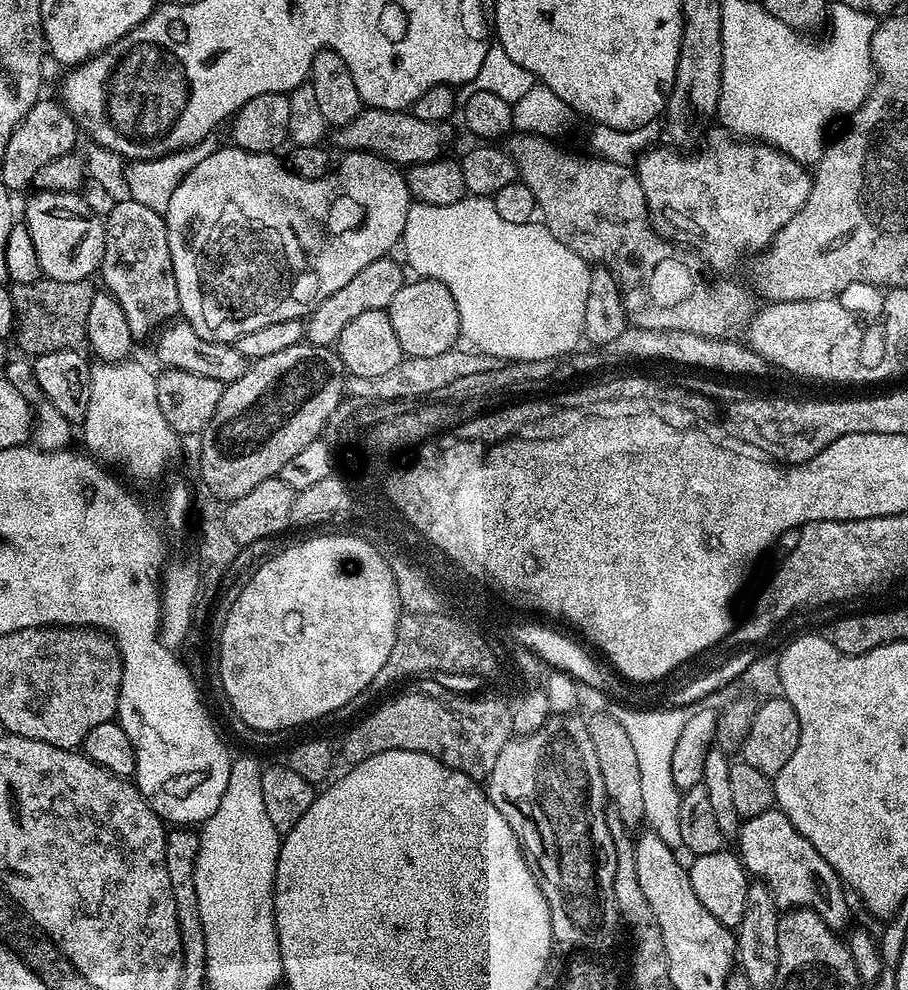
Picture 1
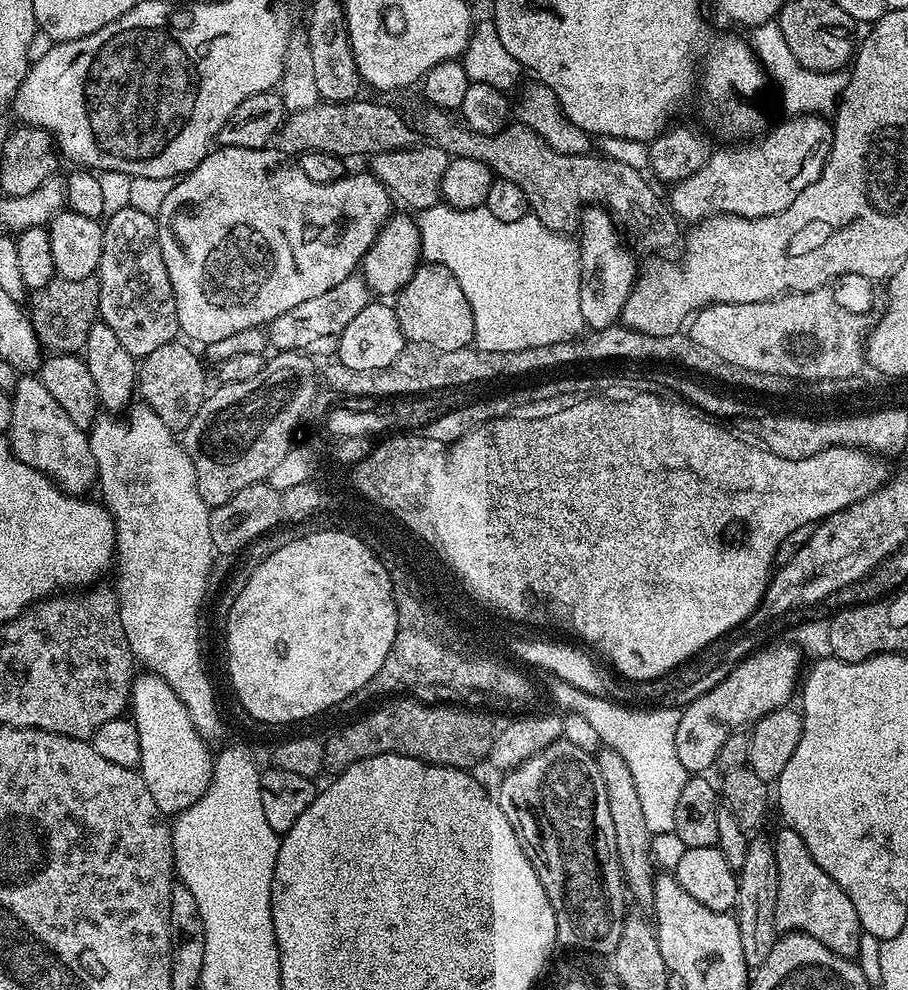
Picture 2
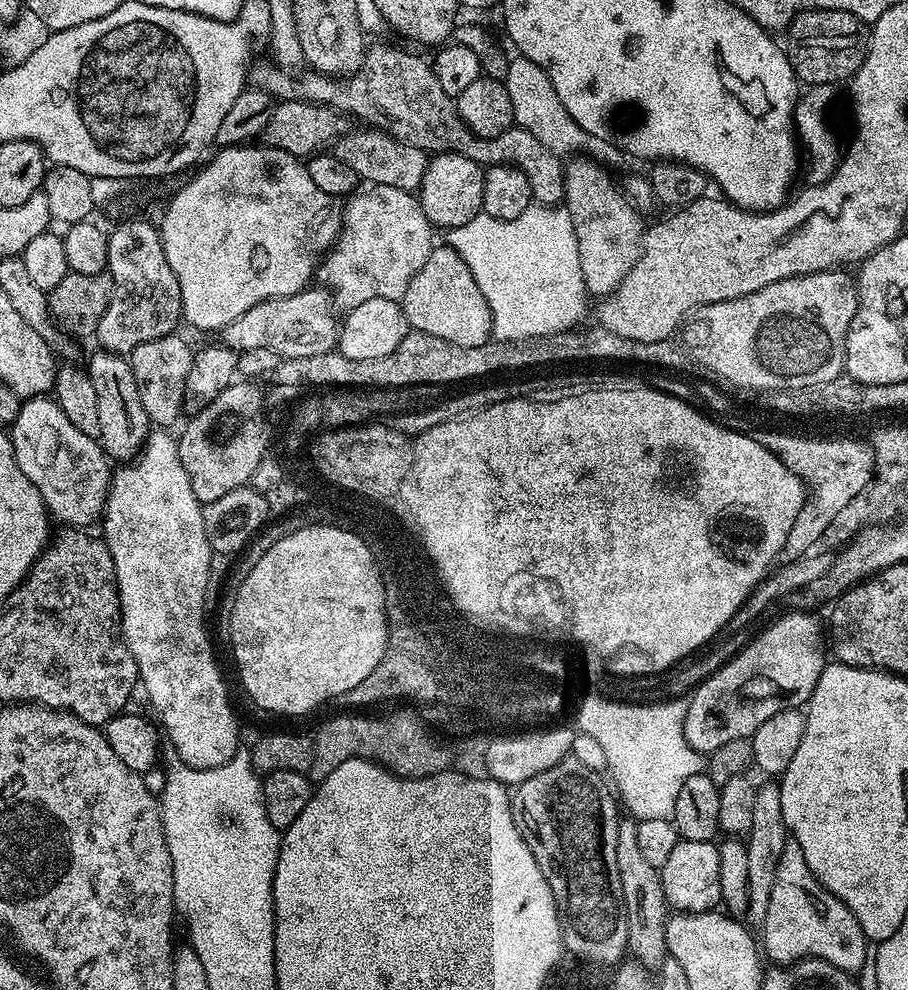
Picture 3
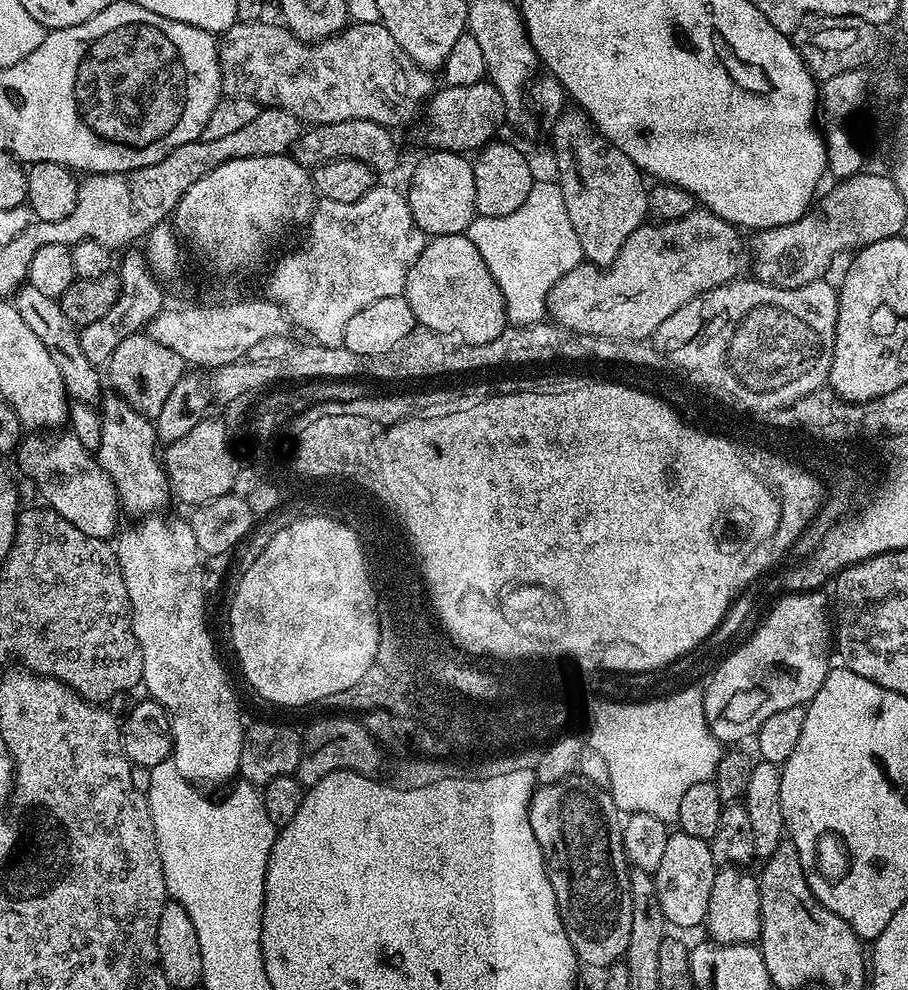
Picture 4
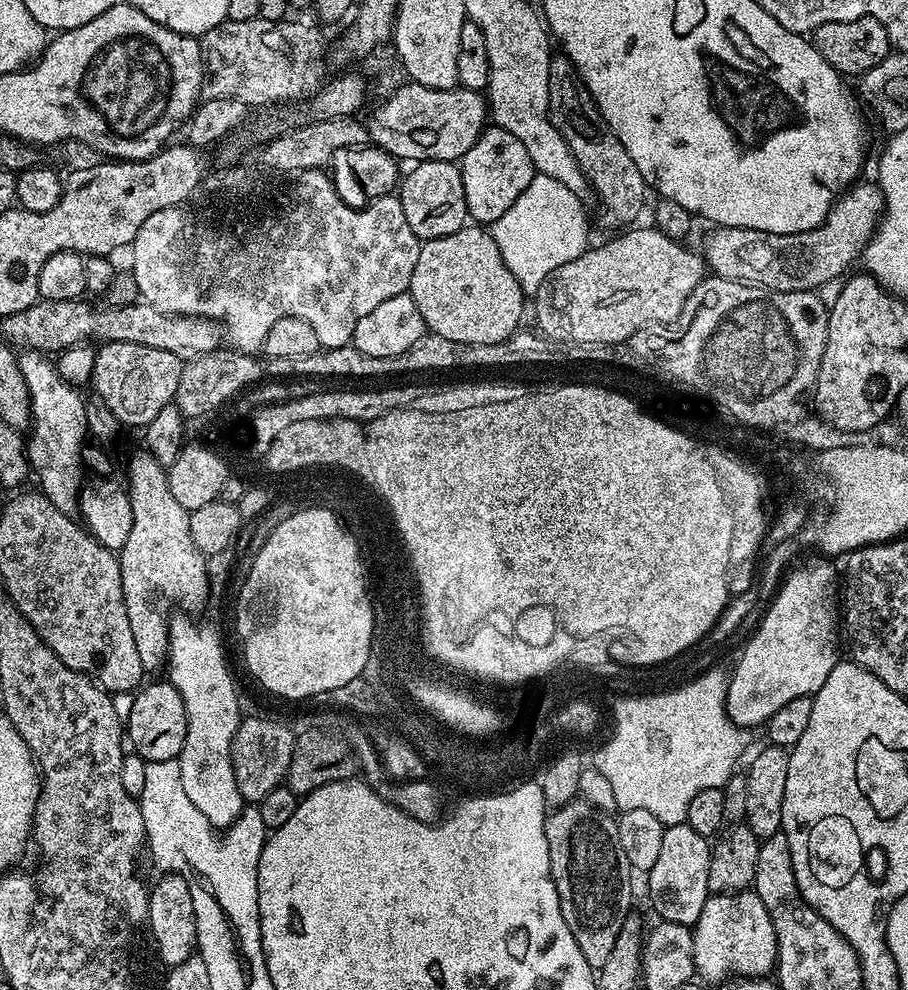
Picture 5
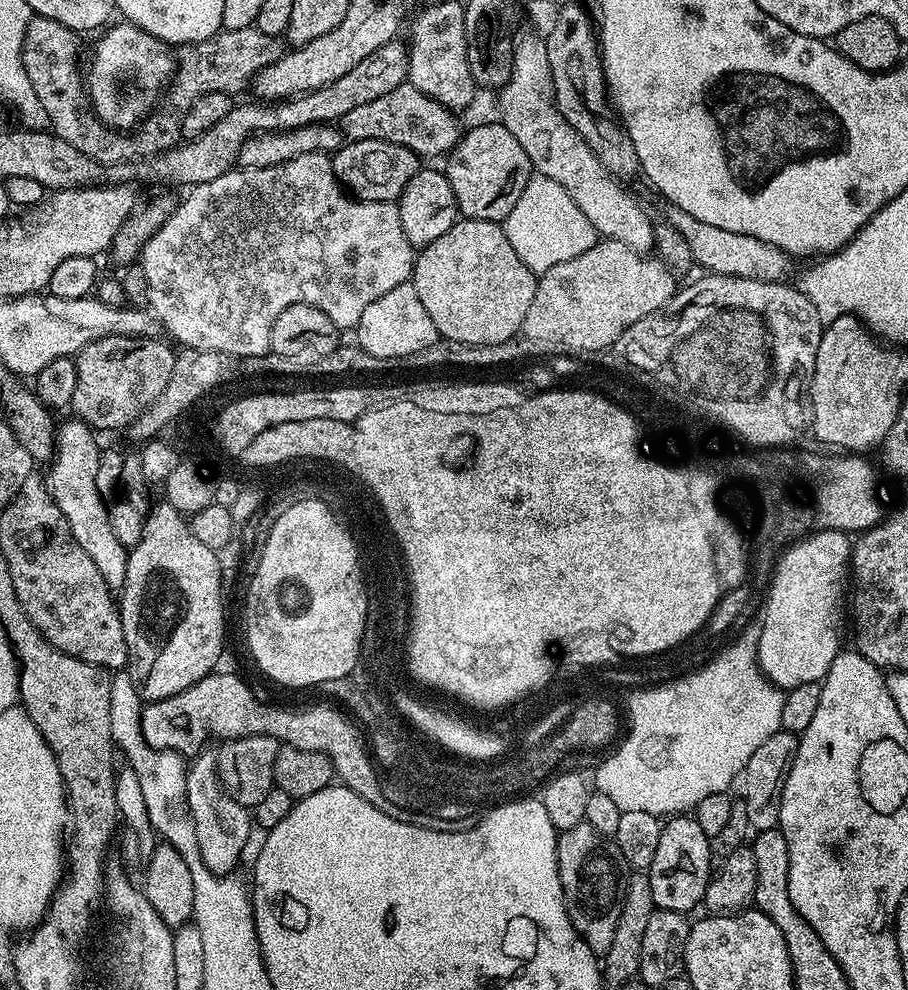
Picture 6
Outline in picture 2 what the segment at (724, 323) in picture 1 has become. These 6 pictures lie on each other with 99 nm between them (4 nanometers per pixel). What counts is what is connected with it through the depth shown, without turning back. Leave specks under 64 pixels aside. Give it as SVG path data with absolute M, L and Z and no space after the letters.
M429 107L427 111L424 132L431 143L446 150L449 158L474 158L474 162L487 164L499 179L514 182L514 186L519 186L522 194L526 194L529 209L552 232L571 233L585 208L599 206L607 208L637 253L660 254L663 248L681 239L682 228L680 232L677 216L670 210L665 197L663 200L652 189L653 181L644 172L600 154L560 154L551 149L538 133L519 122L509 123L497 136L491 136L478 134L463 119L445 112L443 108Z

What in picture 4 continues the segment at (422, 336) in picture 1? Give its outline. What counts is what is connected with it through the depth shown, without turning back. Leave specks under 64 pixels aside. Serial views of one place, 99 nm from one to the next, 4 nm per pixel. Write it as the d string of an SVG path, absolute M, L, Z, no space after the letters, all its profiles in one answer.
M466 234L433 236L425 243L418 254L418 262L414 262L414 266L410 266L410 274L406 274L404 297L406 302L410 302L410 310L414 310L419 327L429 328L462 344L494 342L494 338L498 338L508 324L502 292L498 290L486 262L482 262L478 248Z

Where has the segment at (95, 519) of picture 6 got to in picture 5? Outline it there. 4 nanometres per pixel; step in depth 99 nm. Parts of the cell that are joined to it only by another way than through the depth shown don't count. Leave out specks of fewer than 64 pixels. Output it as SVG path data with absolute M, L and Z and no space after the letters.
M24 350L19 353L18 361L20 363L22 374L24 375L24 381L26 382L28 401L32 403L32 423L30 425L30 433L32 432L32 437L29 435L26 440L26 451L28 454L29 465L31 465L31 467L34 469L34 476L37 476L37 478L40 479L40 485L38 485L38 488L42 495L45 496L51 504L58 506L58 510L62 510L62 514L72 516L78 508L78 497L82 487L82 475L80 476L80 472L82 473L82 453L86 447L86 441L89 439L88 423L86 422L86 400L83 400L83 398L80 397L78 393L76 393L79 391L77 391L73 385L68 384L60 377L57 365L53 363L53 361L49 359L45 353L35 350Z

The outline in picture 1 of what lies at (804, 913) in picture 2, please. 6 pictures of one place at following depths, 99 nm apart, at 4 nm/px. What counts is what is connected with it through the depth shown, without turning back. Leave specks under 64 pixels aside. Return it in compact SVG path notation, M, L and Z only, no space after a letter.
M773 810L747 817L741 823L738 843L740 843L738 855L740 861L744 863L745 869L752 874L761 872L764 875L761 876L762 883L770 890L770 894L776 896L776 904L780 910L809 908L822 918L822 922L826 922L826 926L830 926L834 930L840 930L840 927L847 922L849 893L841 884L838 874L832 869L830 862L826 862L826 858L822 858L822 854L818 854L818 850L814 850L814 846L810 846L810 842L806 842L806 838L802 838L802 834L798 834L798 830L794 830L790 818L786 818L784 812Z

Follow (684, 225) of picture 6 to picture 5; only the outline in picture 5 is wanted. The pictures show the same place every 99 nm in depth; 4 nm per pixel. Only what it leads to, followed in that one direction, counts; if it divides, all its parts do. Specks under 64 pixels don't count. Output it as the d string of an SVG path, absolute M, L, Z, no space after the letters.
M857 182L843 193L833 204L825 218L814 230L806 230L798 234L770 234L766 230L750 230L749 228L711 229L712 233L704 240L702 255L711 275L721 276L723 280L737 280L739 284L752 284L756 288L765 288L771 292L816 292L823 284L836 280L852 263L859 261L864 255L864 247L872 240L872 235L880 225L884 212L884 195L879 183L864 184Z

